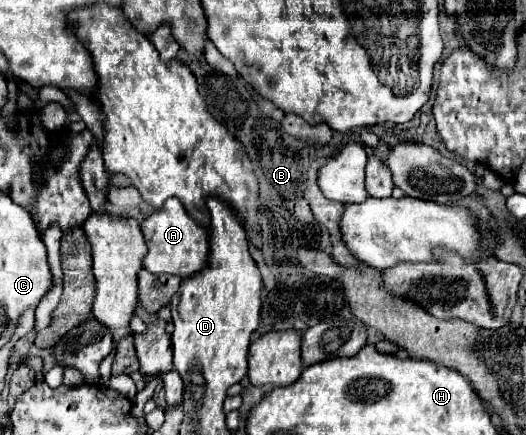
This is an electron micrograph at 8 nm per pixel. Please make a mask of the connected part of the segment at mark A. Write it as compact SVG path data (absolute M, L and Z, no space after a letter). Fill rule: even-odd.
M169 198L165 206L153 212L141 224L149 254L145 256L145 268L151 274L171 274L179 278L191 278L209 266L209 238L207 232L189 218L183 204L177 198Z

